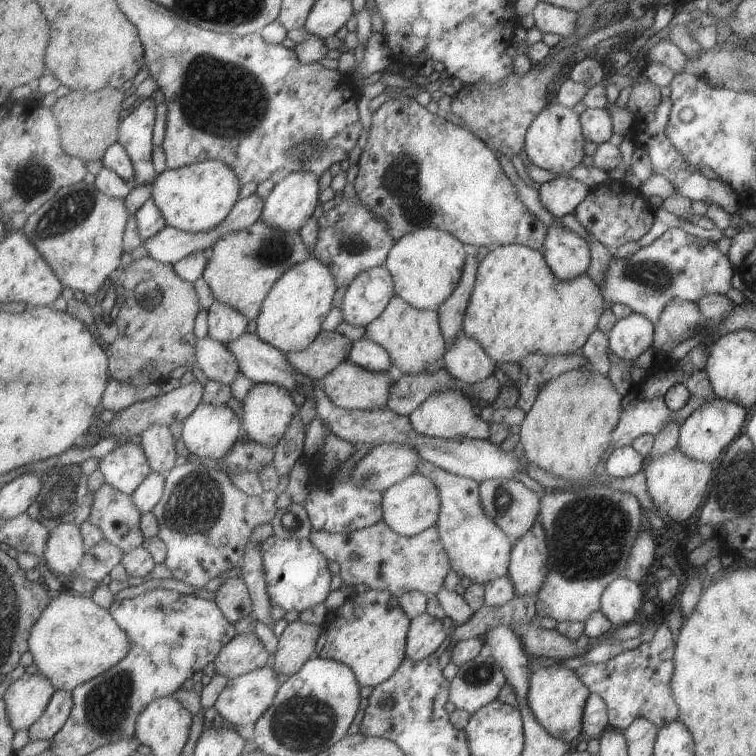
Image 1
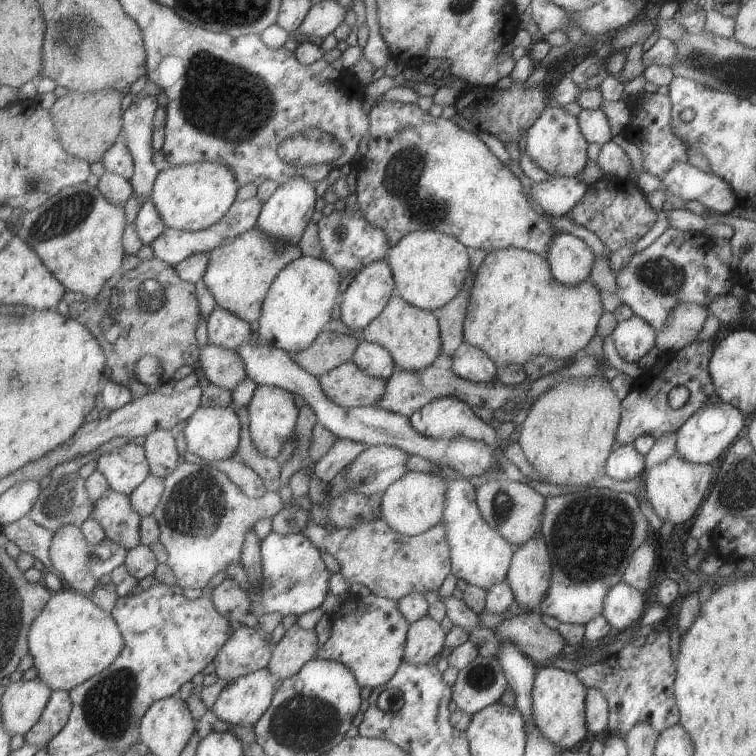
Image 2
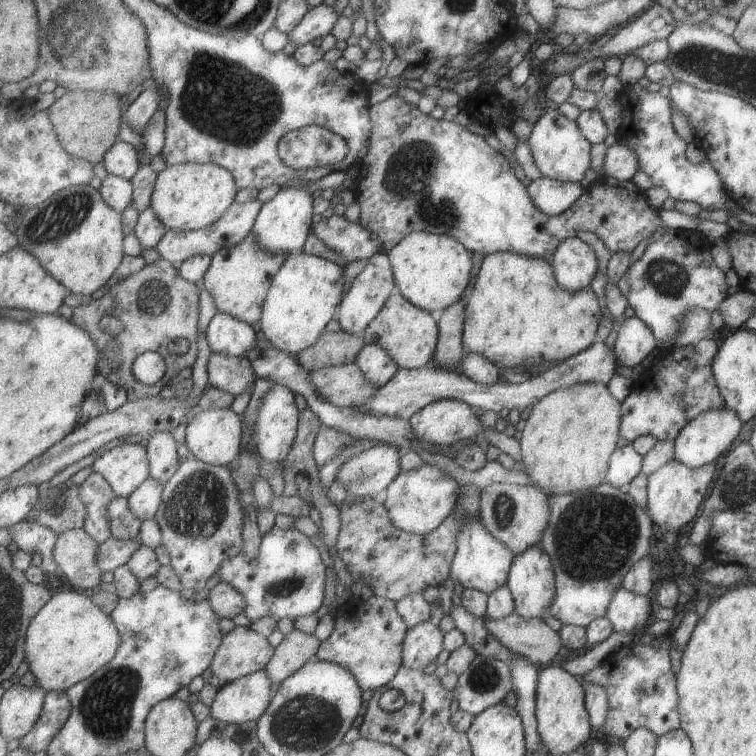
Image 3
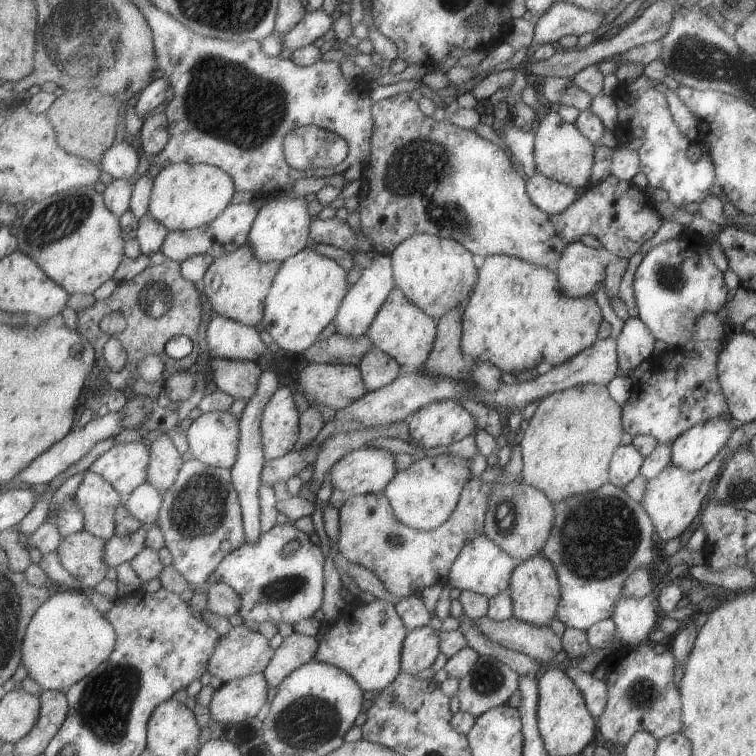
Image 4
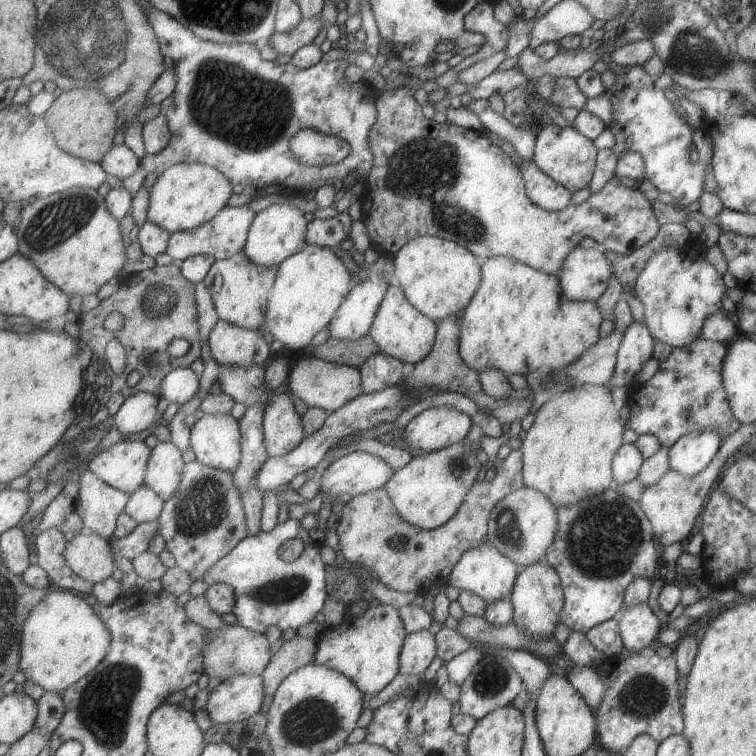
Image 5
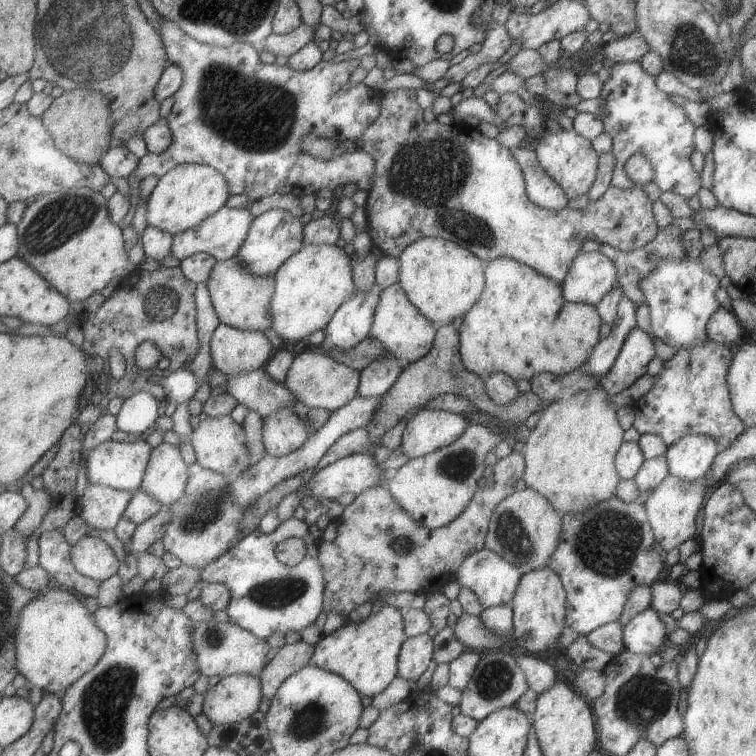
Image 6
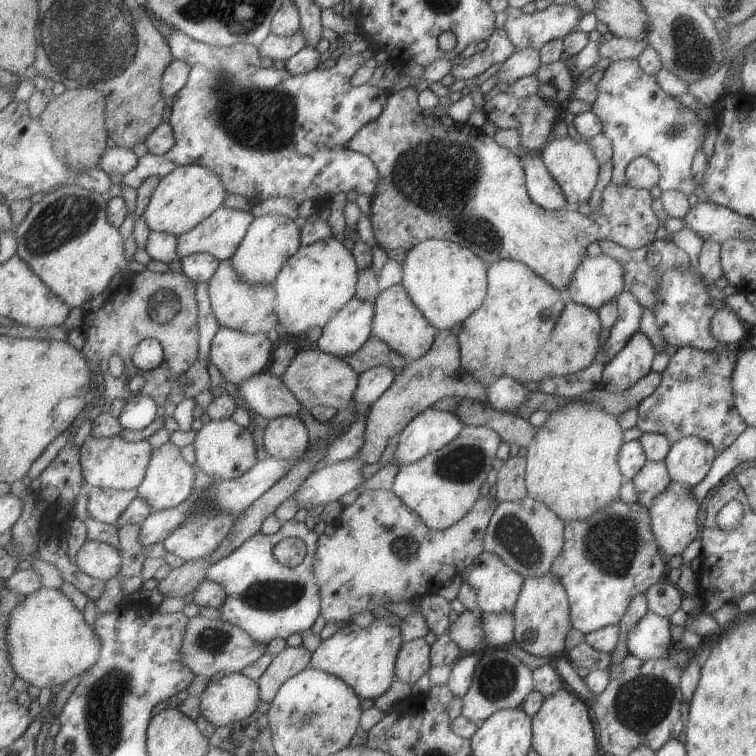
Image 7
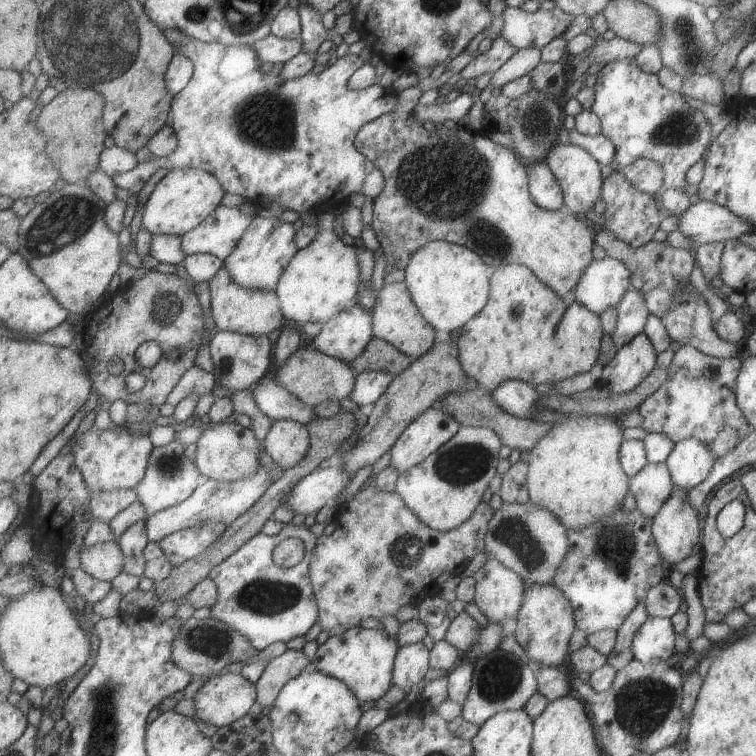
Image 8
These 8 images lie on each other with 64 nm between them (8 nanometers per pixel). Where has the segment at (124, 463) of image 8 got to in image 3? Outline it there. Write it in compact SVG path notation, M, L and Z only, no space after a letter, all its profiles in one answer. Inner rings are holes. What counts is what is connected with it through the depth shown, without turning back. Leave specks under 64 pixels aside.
M117 445L96 459L92 467L95 473L105 476L117 495L129 498L150 477L147 446Z

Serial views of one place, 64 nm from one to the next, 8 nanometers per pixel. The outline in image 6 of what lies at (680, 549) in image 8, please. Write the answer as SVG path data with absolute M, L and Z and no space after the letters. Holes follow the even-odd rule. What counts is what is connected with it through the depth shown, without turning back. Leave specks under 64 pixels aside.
M705 473L701 478L689 482L675 476L667 475L663 482L647 496L645 504L642 504L647 514L653 538L661 548L668 552L677 549L685 540L696 539L695 516L700 512L699 506L703 506L703 496L707 490L709 474Z

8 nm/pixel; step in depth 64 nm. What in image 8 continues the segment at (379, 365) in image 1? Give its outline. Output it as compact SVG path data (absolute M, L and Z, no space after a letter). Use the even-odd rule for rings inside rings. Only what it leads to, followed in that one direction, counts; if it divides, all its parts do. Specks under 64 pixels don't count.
M363 371L357 373L355 388L351 392L350 400L359 406L373 404L382 396L393 380L391 374L381 371Z

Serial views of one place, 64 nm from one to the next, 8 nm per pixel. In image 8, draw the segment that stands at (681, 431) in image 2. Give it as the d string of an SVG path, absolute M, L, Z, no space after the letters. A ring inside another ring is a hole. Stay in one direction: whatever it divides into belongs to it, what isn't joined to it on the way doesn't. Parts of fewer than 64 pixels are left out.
M686 438L673 445L665 460L671 482L680 488L692 489L709 476L716 458L713 453L695 438Z

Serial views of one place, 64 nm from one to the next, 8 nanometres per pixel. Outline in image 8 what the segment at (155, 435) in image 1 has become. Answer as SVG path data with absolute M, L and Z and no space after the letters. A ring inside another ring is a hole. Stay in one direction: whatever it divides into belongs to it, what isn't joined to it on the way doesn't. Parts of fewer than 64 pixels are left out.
M175 437L170 443L154 448L146 476L136 488L139 502L147 509L149 517L155 516L155 514L159 514L159 512L163 512L163 510L167 510L185 502L187 498L191 498L191 495L195 494L195 490L199 488L203 479L204 476L199 466L197 466L196 460L185 456L183 442L179 442Z

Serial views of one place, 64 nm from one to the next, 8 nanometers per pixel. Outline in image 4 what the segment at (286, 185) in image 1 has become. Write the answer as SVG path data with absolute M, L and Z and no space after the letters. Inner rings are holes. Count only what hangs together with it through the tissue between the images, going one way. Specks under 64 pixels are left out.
M290 192L276 196L276 199L270 200L264 207L260 208L258 217L255 220L253 228L249 234L249 246L253 250L253 254L261 260L261 262L283 262L302 250L310 246L310 228L313 224L313 215L309 210L309 202L304 197L294 197Z

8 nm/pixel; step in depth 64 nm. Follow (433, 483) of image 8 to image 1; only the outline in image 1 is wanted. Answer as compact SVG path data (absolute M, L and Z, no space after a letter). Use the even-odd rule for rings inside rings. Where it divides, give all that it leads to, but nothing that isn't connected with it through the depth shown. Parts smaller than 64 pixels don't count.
M411 474L382 492L382 520L391 530L404 537L413 537L437 522L440 501L437 490L421 474Z

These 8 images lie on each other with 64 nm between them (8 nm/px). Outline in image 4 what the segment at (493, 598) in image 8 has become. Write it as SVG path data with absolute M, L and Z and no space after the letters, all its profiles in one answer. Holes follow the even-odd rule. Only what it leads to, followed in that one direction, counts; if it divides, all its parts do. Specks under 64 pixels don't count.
M485 533L477 534L475 538L467 540L463 544L463 548L459 550L455 562L451 564L448 580L445 584L449 585L450 588L458 588L460 591L468 590L485 596L485 598L493 598L493 596L501 594L501 592L508 591L511 572L515 570L517 563L509 554L505 554L499 546L495 546L485 536Z

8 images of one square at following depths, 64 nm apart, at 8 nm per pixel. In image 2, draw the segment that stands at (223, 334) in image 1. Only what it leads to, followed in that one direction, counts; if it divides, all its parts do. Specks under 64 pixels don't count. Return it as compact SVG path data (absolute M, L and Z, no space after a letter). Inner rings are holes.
M216 305L207 321L208 342L236 351L241 344L253 338L251 323L230 310Z

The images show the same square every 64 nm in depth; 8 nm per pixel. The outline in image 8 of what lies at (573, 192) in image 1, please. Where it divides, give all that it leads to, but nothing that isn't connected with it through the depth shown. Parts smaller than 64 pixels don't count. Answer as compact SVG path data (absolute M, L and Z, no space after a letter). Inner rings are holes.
M544 161L526 164L526 172L529 196L539 208L548 211L564 209L560 186Z

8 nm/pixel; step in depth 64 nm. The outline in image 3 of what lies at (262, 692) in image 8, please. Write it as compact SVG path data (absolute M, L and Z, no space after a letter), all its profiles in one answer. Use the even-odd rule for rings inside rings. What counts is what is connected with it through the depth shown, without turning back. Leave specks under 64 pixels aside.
M293 628L276 647L275 656L267 665L271 682L282 683L297 670L301 670L307 662L315 659L321 645L322 641L315 634Z

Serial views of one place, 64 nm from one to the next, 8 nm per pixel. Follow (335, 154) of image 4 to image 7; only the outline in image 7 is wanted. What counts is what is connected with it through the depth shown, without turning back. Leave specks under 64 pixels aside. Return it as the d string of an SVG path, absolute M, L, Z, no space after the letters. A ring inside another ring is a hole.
M415 86L406 87L398 92L393 92L387 96L386 108L379 114L375 121L371 121L370 124L364 126L349 144L353 150L361 152L364 155L371 158L371 162L375 163L378 168L379 184L375 194L370 198L370 217L371 217L371 230L376 240L376 244L381 246L386 252L386 256L393 262L398 262L400 265L404 262L407 252L417 246L419 242L423 242L429 239L446 240L452 243L460 244L463 248L471 250L475 256L479 257L486 265L493 264L496 260L510 260L517 261L521 264L527 265L539 278L543 278L547 284L551 284L555 290L562 290L569 286L571 282L571 276L577 268L577 264L587 257L586 248L591 242L603 240L611 240L627 250L640 249L642 246L649 244L655 240L655 230L659 228L661 222L655 216L655 213L651 209L652 198L645 189L636 189L632 186L627 186L623 180L620 184L613 184L609 182L605 188L603 188L601 206L597 210L592 210L589 216L578 213L573 208L563 208L559 210L548 211L540 206L537 206L534 202L531 202L525 188L525 174L523 174L523 168L520 164L520 158L515 156L511 150L503 148L498 144L495 144L493 137L485 135L479 128L467 125L467 123L459 124L453 123L451 126L446 127L439 122L439 119L434 119L434 123L431 126L425 126L423 124L422 110L419 108L418 94L415 90ZM463 184L465 184L465 216L463 216Z

